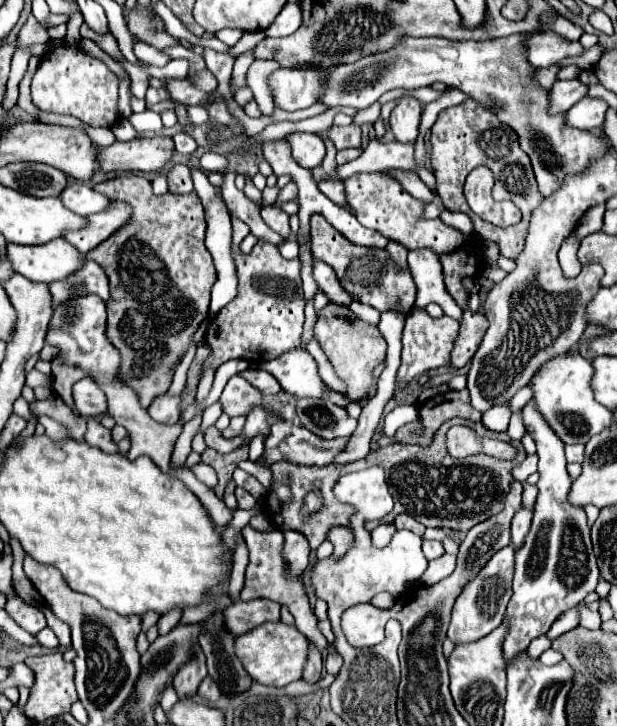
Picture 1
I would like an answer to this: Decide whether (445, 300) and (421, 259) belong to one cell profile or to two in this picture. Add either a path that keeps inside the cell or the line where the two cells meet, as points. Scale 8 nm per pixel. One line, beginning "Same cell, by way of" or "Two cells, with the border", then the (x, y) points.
Same cell, by way of (438, 288)

